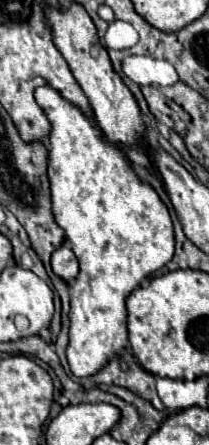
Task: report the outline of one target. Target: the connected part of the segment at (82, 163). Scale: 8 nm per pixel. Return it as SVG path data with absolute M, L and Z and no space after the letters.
M47 85L35 89L35 99L51 121L47 173L53 213L81 269L71 283L67 361L75 377L89 377L127 349L125 299L143 279L171 261L173 225L159 195L139 181L115 145L101 141L89 117Z

